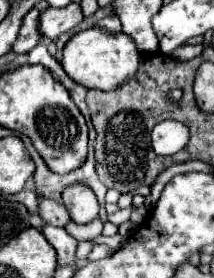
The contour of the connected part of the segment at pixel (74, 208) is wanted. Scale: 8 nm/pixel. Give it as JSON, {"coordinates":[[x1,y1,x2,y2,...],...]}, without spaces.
{"coordinates":[[74,182,72,186,66,186,62,202,76,224,88,224,98,216,98,200,92,190,84,186,84,182]]}

